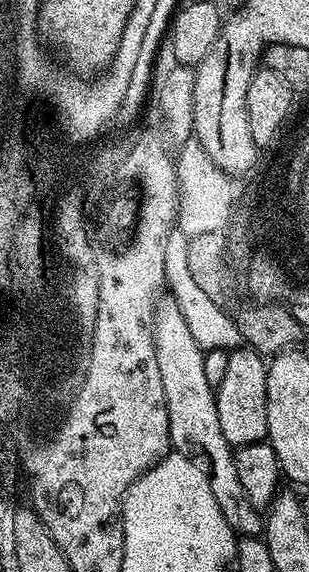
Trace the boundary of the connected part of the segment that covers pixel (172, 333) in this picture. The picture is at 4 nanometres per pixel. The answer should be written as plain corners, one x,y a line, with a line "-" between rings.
171,297
157,300
151,329
156,347
156,364
160,367
160,383
164,383
168,431
173,452
205,468
209,474
212,495
235,534
242,537
259,536
264,529
264,517
244,495
244,487
240,487
240,475
236,475
234,449
228,439
224,439
224,431
220,431
220,415
216,415
214,398
216,389
204,376
203,346
192,337
177,303

